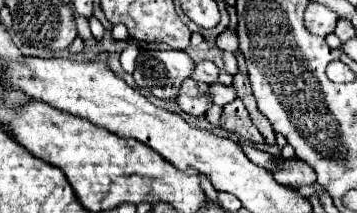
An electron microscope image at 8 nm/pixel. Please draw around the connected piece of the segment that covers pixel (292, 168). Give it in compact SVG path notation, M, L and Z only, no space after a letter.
M281 155L275 157L277 161L277 169L271 169L269 173L273 175L275 181L279 181L279 185L285 187L301 187L301 185L313 185L315 183L315 171L305 165L305 161L301 159L285 159Z

